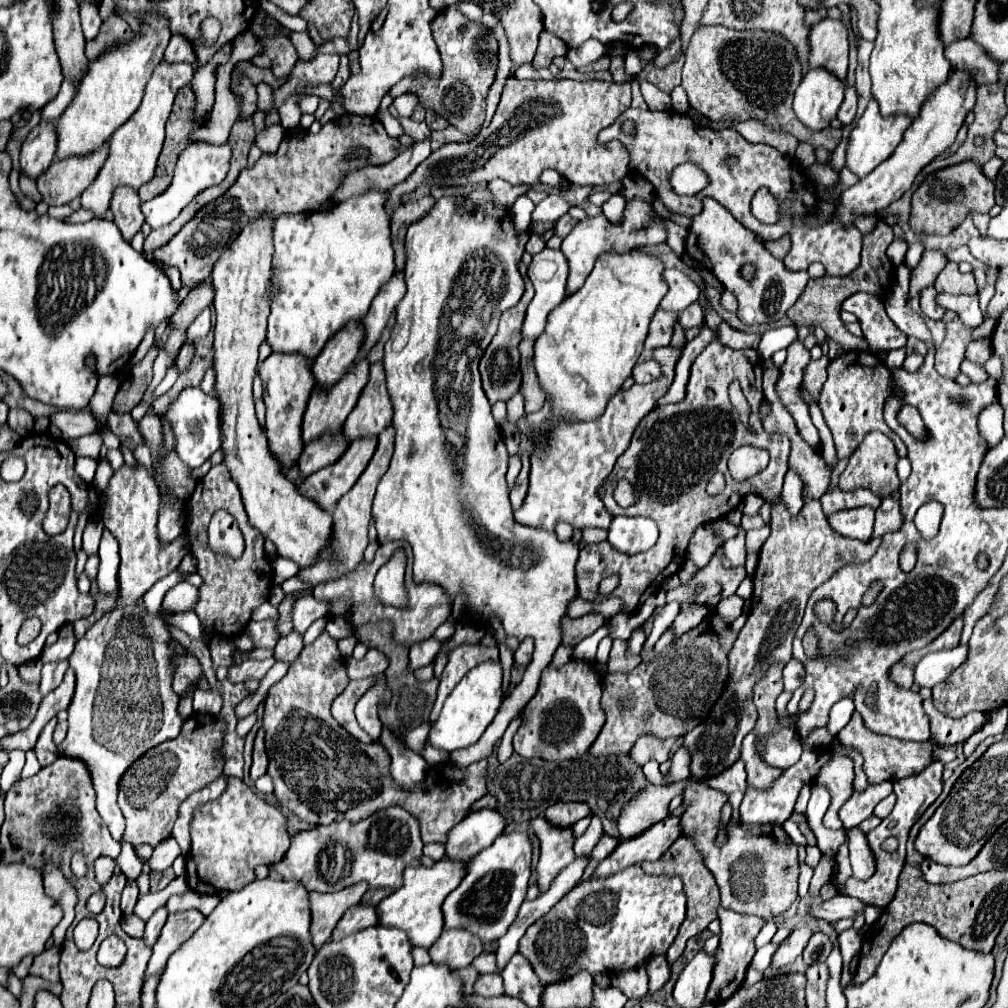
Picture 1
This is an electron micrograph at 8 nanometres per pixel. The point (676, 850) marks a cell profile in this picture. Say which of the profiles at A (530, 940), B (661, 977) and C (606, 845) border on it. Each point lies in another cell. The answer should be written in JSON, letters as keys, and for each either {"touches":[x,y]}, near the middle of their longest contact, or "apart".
{"A":{"touches":[684,894]},"B":{"touches":[667,960]},"C":"apart"}

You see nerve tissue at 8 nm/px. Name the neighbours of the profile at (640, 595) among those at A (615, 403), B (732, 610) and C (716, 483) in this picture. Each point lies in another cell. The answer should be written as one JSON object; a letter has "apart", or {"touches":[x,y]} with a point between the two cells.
{"A":{"touches":[617,460]},"B":"apart","C":{"touches":[710,478]}}

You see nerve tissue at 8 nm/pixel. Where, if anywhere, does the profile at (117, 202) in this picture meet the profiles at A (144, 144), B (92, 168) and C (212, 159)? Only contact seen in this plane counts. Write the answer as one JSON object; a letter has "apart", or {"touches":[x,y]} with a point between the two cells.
{"A":{"touches":[117,188]},"B":"apart","C":{"touches":[141,212]}}

